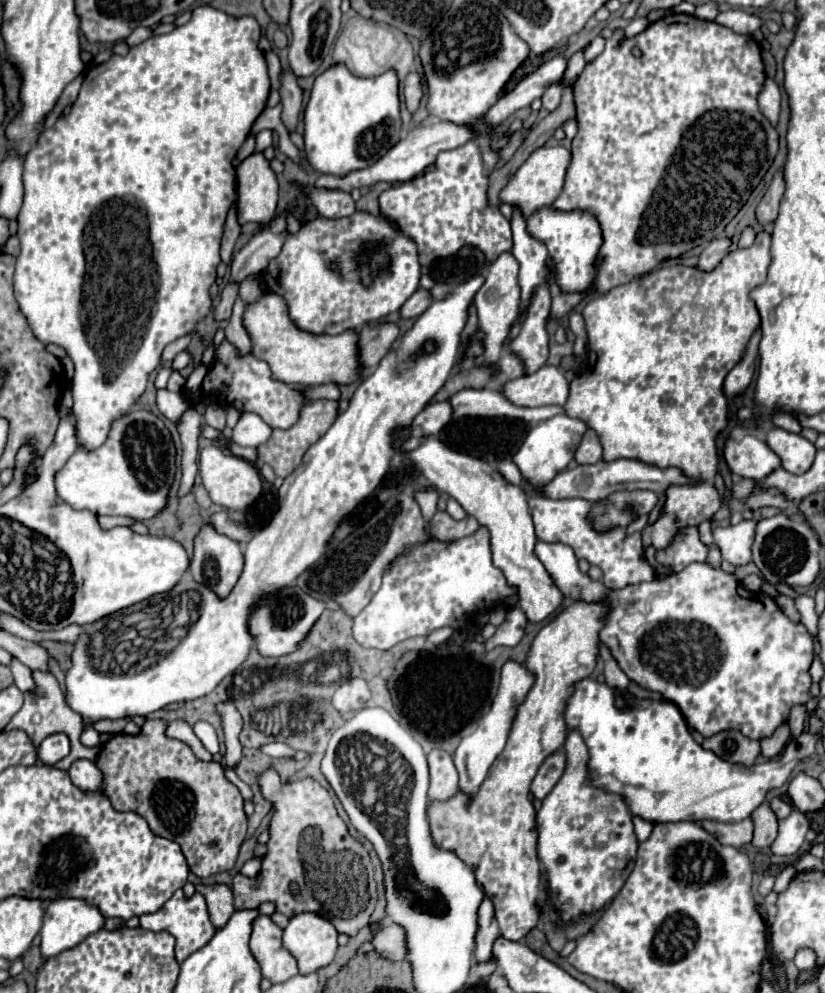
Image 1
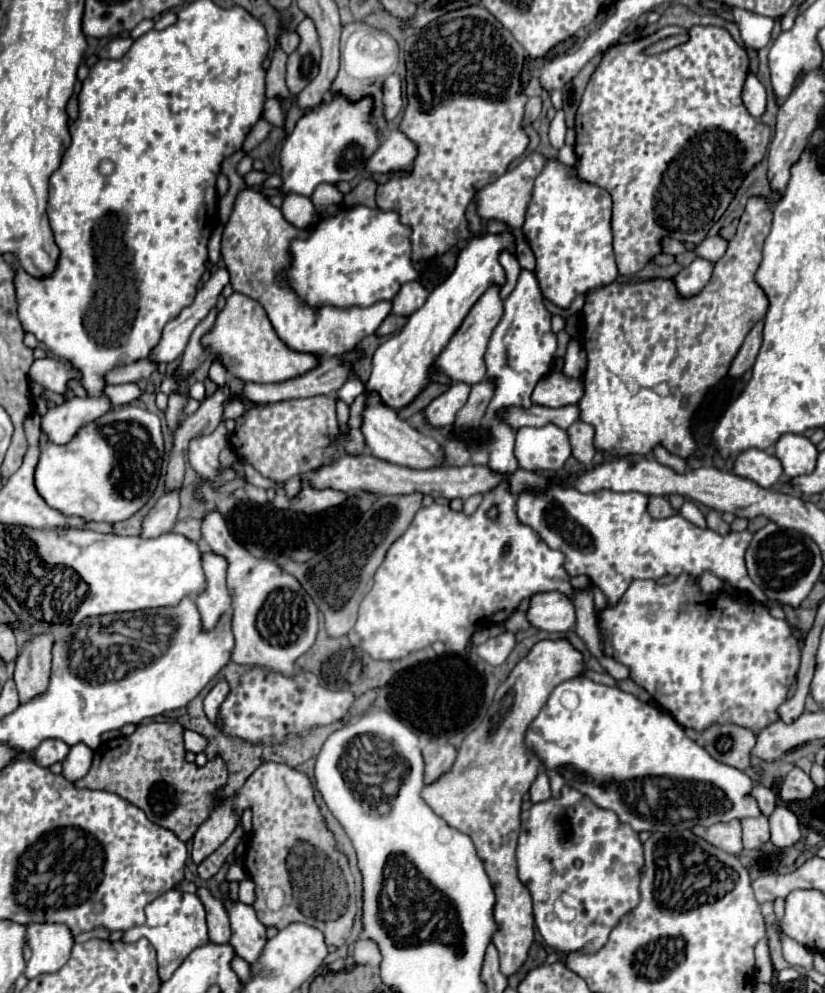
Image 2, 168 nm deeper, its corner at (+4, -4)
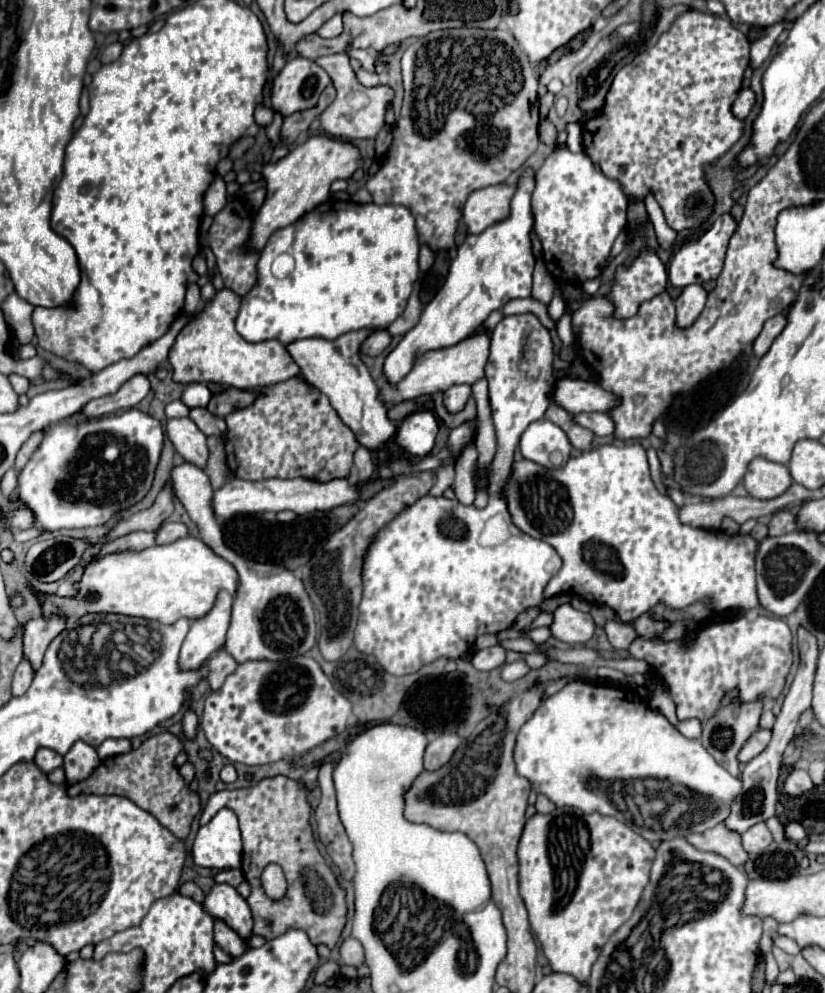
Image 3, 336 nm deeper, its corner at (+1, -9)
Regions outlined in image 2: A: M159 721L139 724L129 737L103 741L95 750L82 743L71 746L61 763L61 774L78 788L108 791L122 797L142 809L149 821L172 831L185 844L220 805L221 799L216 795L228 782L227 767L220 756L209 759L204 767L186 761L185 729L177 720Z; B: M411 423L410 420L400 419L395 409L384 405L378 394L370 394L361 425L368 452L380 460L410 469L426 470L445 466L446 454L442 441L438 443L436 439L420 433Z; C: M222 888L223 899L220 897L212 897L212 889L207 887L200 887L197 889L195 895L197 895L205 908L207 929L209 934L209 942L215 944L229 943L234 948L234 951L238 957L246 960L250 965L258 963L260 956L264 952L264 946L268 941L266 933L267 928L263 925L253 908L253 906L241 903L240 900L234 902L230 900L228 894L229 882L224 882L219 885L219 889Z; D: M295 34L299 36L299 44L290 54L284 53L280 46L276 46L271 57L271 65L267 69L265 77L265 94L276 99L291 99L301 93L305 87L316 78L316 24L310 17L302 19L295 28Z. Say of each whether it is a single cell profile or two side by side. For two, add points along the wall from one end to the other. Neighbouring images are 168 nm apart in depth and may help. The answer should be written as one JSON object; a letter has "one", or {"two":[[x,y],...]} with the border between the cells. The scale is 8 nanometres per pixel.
{"A":{"two":[[93,750],[89,768],[74,782]]},"B":"one","C":{"two":[[223,899],[222,902],[227,910],[229,919],[229,941]]},"D":{"two":[[288,54],[285,64],[285,85],[291,96]]}}

